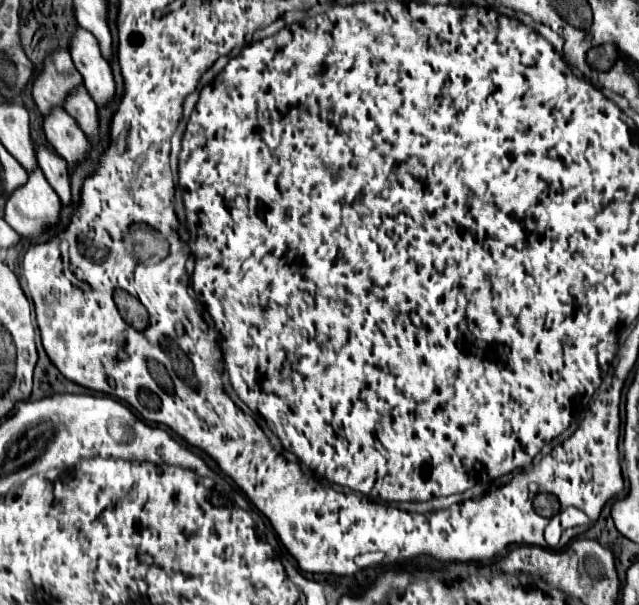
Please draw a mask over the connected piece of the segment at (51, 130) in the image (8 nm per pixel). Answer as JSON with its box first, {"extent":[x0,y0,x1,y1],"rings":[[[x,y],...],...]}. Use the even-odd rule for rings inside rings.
{"extent":[44,107,88,163],"rings":[[[64,107],[52,109],[44,115],[44,133],[50,145],[70,163],[78,163],[88,151],[88,139],[72,115]]]}

